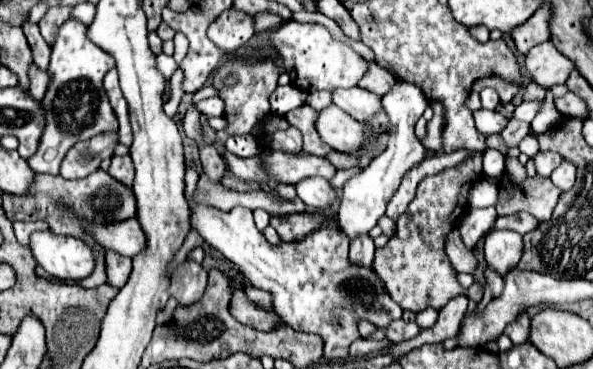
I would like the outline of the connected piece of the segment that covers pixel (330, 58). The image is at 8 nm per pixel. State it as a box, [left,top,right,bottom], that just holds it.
[247,21,369,91]

